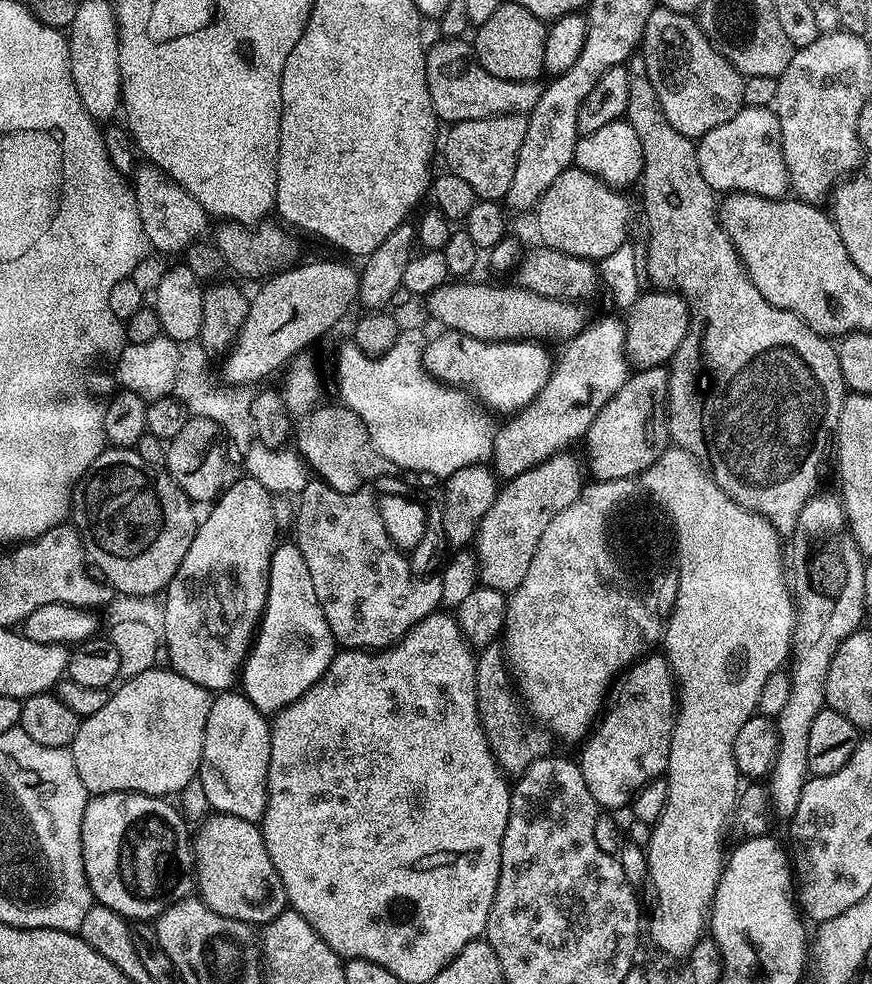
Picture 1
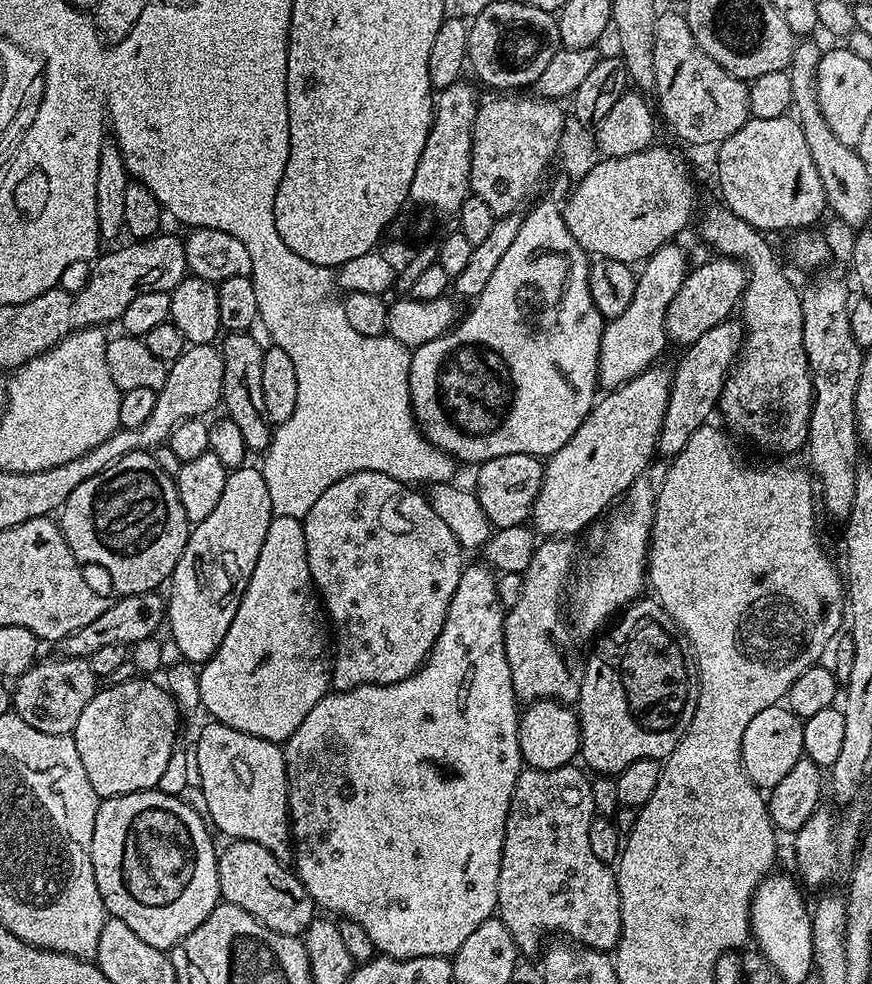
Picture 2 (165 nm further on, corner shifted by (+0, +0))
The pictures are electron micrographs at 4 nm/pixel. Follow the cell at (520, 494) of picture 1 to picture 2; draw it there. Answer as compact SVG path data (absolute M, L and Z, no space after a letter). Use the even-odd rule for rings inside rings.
M660 367L647 368L633 380L628 380L620 387L601 395L592 405L592 410L582 422L582 426L578 426L578 430L570 438L570 442L566 442L566 446L562 446L562 450L558 450L553 456L547 457L542 486L538 490L538 498L534 502L530 517L531 527L541 537L568 538L573 535L571 532L583 533L589 525L609 511L607 508L611 500L619 501L627 493L629 486L645 475L643 472L647 470L652 455L655 457L658 452L656 443L660 437L672 389L672 372Z

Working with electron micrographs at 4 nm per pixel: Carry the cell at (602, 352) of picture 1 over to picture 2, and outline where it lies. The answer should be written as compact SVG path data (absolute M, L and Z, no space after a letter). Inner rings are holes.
M669 242L648 257L645 272L642 277L636 278L633 300L622 314L605 323L596 371L601 389L618 388L657 363L656 355L666 345L664 323L668 307L670 302L674 302L674 294L678 294L684 277L690 271L690 263L684 257L683 250L676 246Z

